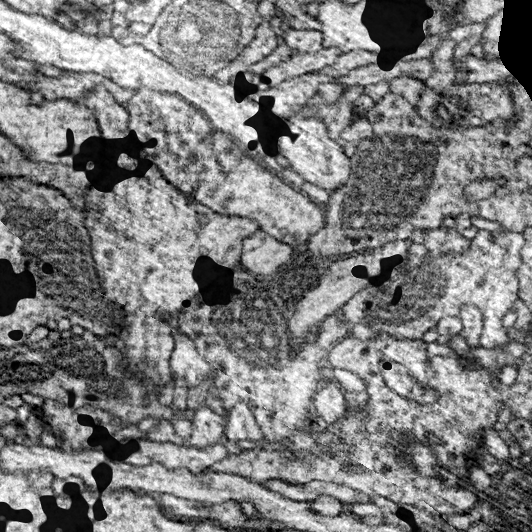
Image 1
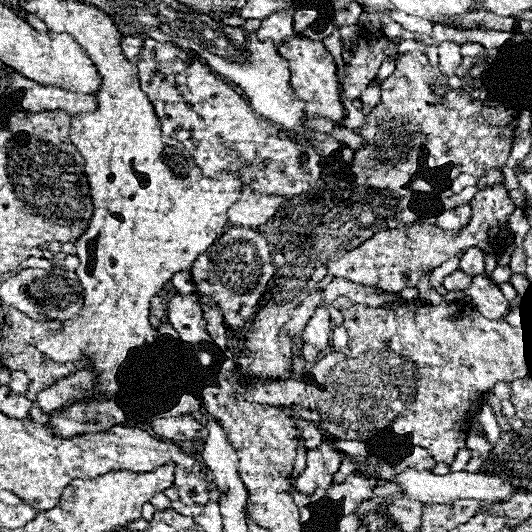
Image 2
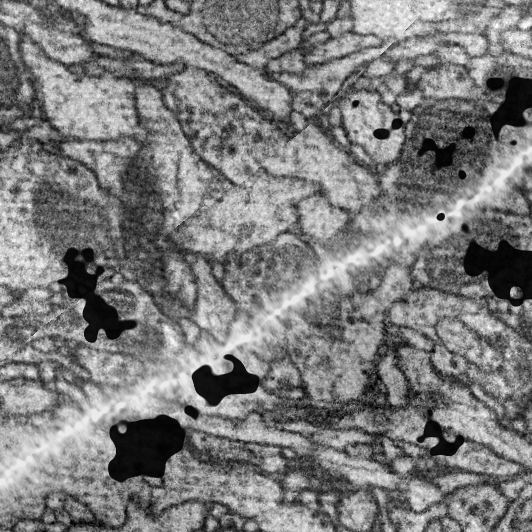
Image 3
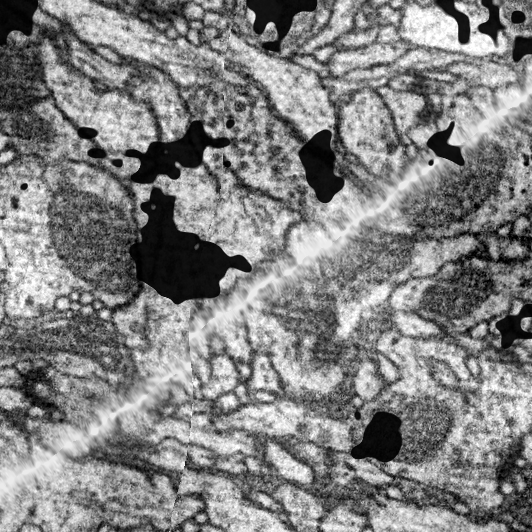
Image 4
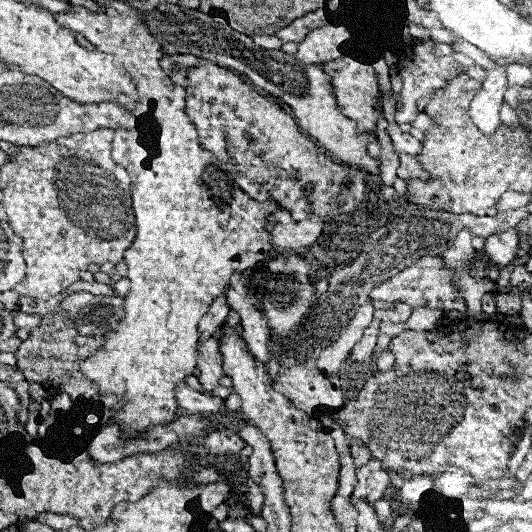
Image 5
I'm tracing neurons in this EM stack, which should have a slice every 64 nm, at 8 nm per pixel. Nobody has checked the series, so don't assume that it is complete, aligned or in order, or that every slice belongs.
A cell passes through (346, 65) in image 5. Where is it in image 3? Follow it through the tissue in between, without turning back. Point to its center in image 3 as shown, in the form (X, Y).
(369, 123)

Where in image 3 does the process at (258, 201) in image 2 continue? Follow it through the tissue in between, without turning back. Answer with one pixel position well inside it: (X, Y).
(318, 220)

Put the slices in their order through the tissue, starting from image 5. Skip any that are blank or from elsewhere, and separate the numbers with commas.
5, 2, 4, 1, 3

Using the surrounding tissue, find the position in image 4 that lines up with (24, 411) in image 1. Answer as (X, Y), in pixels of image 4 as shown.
(32, 381)

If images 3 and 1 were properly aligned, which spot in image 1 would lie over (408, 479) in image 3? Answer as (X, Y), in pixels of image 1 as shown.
(375, 531)

